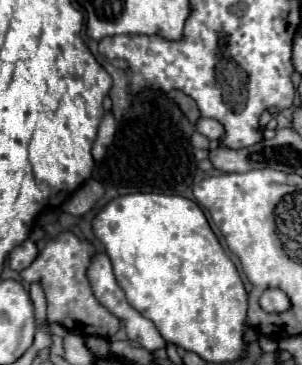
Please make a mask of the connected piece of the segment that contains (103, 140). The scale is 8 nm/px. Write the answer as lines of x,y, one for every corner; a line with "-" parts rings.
105,114
101,126
99,126
99,134
97,134
97,140
93,144
93,158
95,160
101,160
109,148
109,144
113,142
113,136
115,136
115,120
111,114

